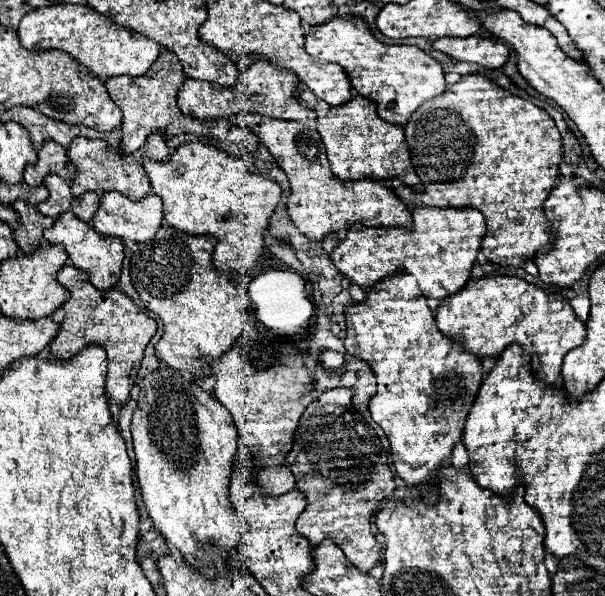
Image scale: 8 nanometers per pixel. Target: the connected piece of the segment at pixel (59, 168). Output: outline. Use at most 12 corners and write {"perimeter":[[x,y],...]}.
{"perimeter":[[45,142],[35,166],[25,168],[25,184],[41,186],[47,174],[69,184],[75,166],[57,142]]}

